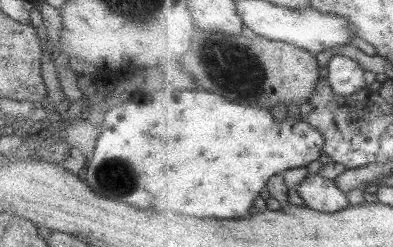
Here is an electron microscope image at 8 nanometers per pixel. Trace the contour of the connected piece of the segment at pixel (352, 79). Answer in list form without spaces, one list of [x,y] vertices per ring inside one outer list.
[[[349,56],[332,57],[326,75],[340,96],[351,96],[351,94],[358,93],[370,83],[364,65]]]

